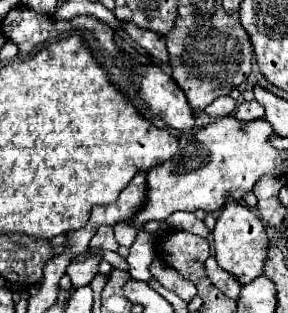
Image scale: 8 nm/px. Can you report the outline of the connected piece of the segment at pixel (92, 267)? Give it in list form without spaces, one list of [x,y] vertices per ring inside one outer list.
[[[91,247],[91,261],[71,263],[67,267],[67,275],[69,275],[71,283],[75,287],[89,285],[89,281],[93,279],[93,275],[99,271],[99,263],[101,263],[101,249],[99,247]]]

